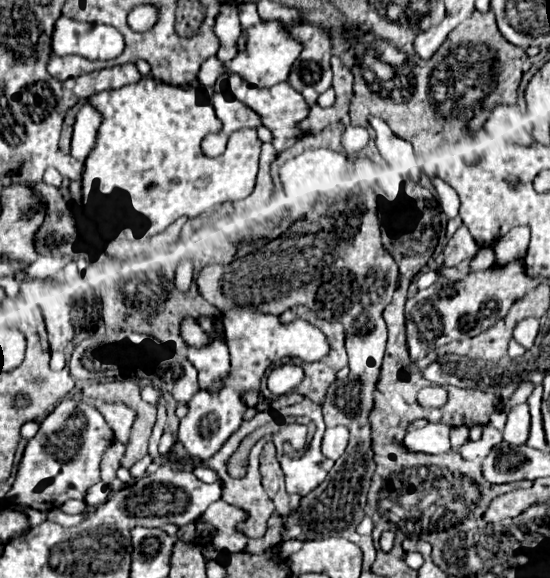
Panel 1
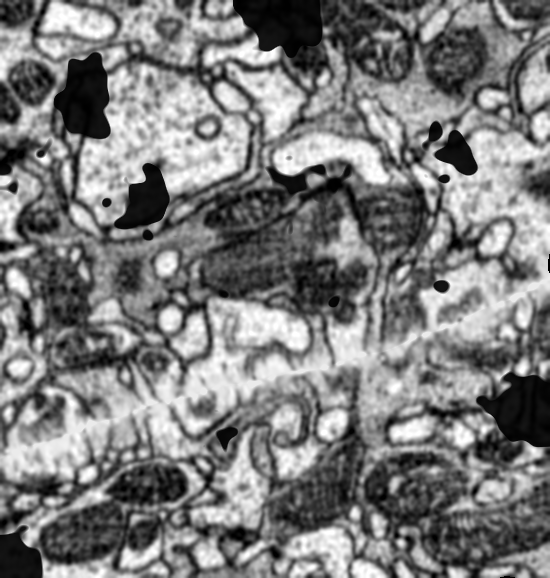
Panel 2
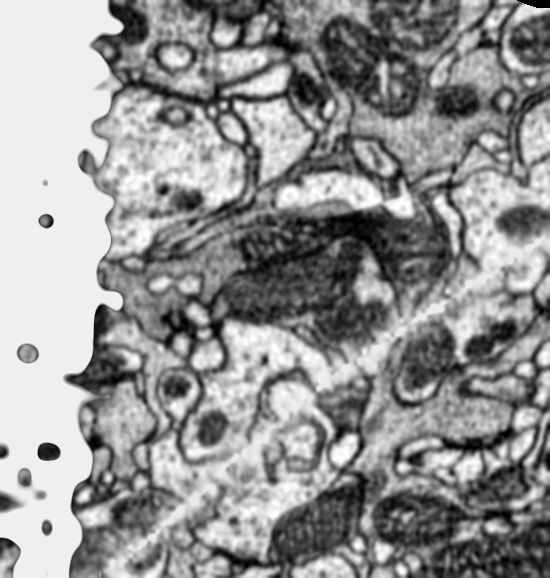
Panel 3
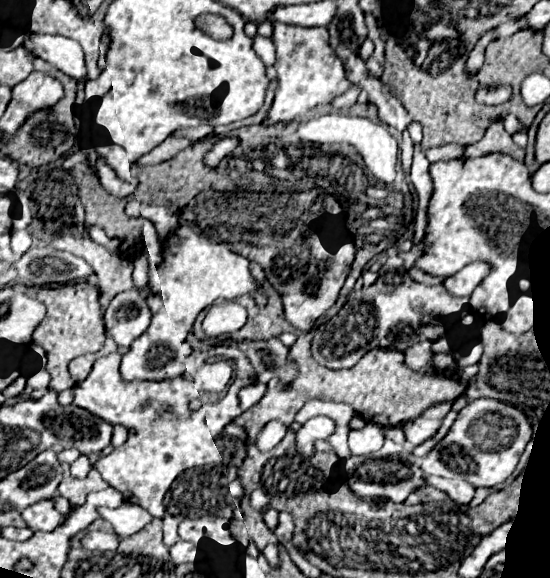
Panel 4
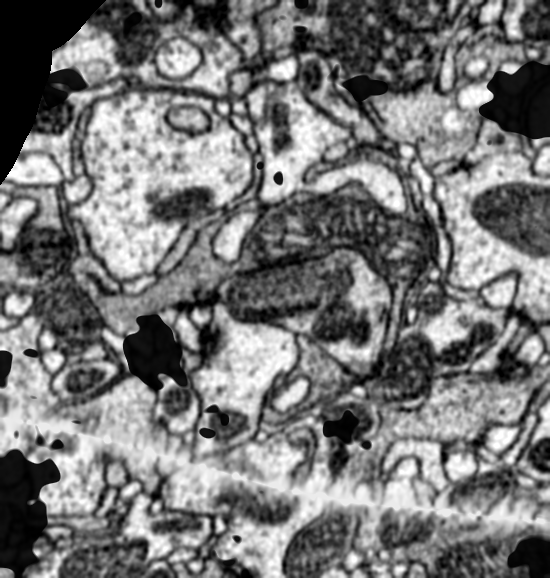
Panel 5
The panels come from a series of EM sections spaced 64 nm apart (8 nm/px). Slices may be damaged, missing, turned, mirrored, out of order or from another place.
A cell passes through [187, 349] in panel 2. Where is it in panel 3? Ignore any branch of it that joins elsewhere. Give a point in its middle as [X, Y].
[206, 356]

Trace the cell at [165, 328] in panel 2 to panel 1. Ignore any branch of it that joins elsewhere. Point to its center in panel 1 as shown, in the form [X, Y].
[192, 333]

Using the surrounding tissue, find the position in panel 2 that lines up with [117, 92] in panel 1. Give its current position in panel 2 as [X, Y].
[114, 74]

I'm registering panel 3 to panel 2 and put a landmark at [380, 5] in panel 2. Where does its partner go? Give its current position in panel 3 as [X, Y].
[390, 46]

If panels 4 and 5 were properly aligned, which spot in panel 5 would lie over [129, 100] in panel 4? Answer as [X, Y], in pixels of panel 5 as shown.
[132, 214]

